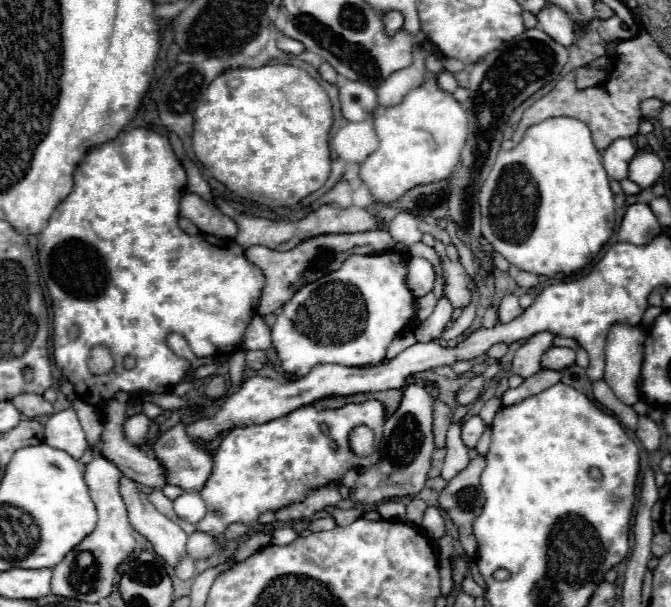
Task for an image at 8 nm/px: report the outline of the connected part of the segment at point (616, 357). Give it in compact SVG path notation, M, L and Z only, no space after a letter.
M613 325L605 347L605 381L619 401L635 405L639 393L639 373L643 363L643 327Z

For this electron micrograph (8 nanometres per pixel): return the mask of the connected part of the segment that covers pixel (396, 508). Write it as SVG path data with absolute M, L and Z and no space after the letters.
M387 501L379 505L379 513L387 521L405 521L405 505L401 501Z

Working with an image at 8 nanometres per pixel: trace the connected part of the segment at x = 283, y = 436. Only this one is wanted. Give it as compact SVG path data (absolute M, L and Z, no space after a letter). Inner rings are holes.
M365 401L331 411L317 411L313 405L305 405L287 417L263 425L231 429L213 455L213 473L201 491L207 503L207 515L197 523L197 529L211 533L223 545L227 525L251 525L261 513L277 511L305 499L311 489L337 481L347 469L359 469L379 461L383 423L383 405L379 401ZM359 425L367 425L375 433L375 451L367 457L355 455L349 447L349 435Z

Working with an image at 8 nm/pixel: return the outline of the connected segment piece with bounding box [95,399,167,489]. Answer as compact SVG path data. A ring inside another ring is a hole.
M111 399L105 405L103 413L105 413L105 429L103 429L103 435L101 435L101 443L99 443L99 447L95 451L97 453L101 451L107 459L111 459L125 477L129 477L129 479L133 479L137 483L143 483L143 485L147 485L151 489L163 489L167 485L167 471L163 469L159 459L155 455L151 455L149 451L129 443L125 439L125 435L123 435L123 423L125 423L125 417L127 417L125 415L125 403Z

